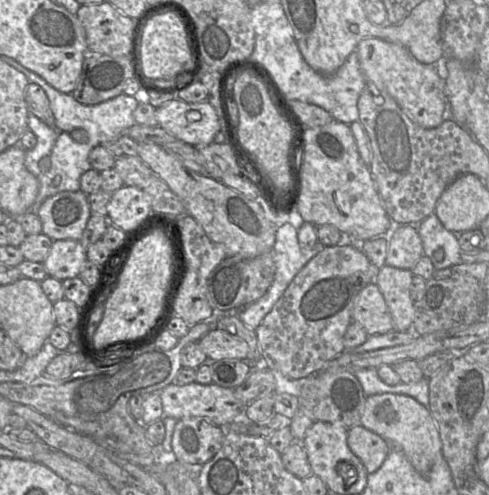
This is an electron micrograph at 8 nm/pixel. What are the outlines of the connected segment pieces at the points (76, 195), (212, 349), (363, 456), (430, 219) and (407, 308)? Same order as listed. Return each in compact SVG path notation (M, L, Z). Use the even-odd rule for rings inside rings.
M63 191L34 207L42 224L42 233L52 241L80 241L91 211L87 195L79 191Z
M212 328L198 341L208 362L224 359L247 360L247 343L224 330Z
M362 425L348 429L347 444L368 473L378 470L391 451L390 444L385 439Z
M432 213L417 227L422 240L424 255L429 257L435 270L442 270L463 263L458 236L447 230L437 215Z
M384 265L375 270L374 283L382 293L393 319L393 330L413 332L414 301L411 299L411 270Z

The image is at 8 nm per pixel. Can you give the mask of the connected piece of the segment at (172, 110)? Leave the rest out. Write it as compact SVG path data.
M173 99L156 108L155 116L158 126L194 147L211 144L220 130L216 111L207 101L187 103Z

